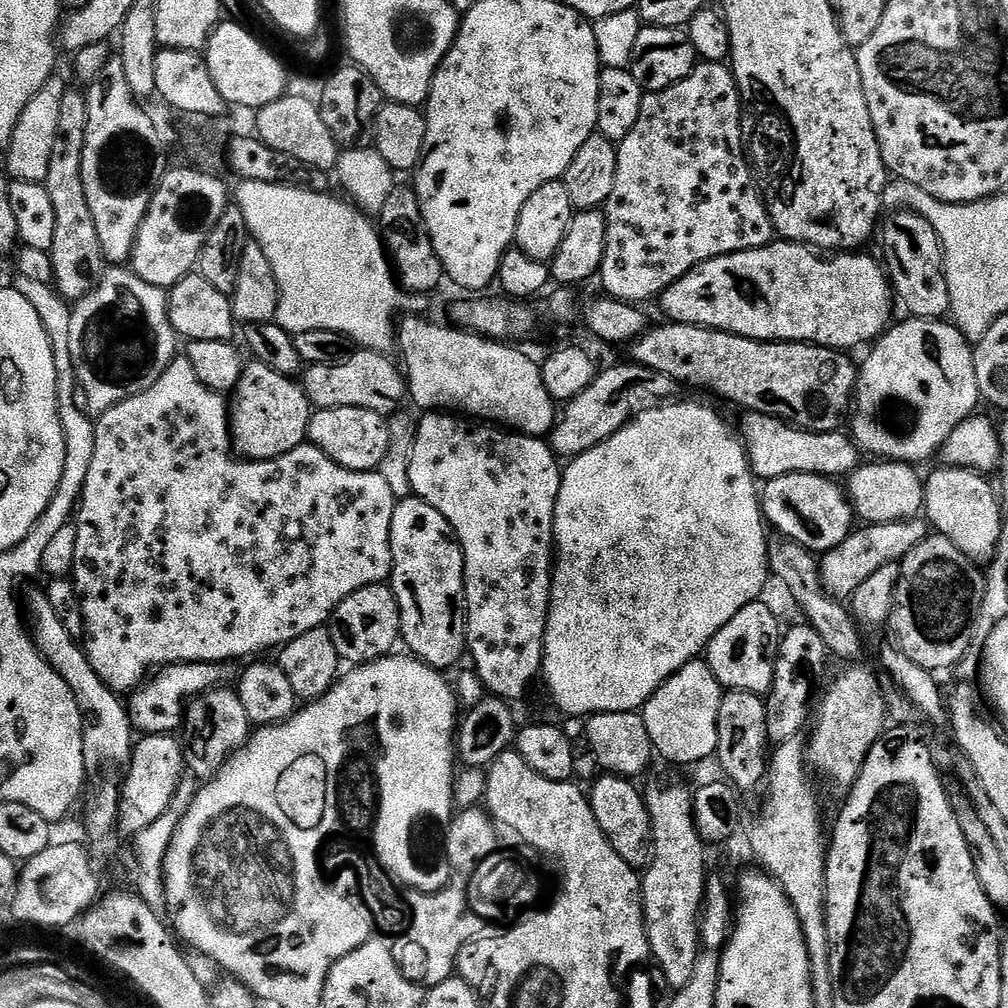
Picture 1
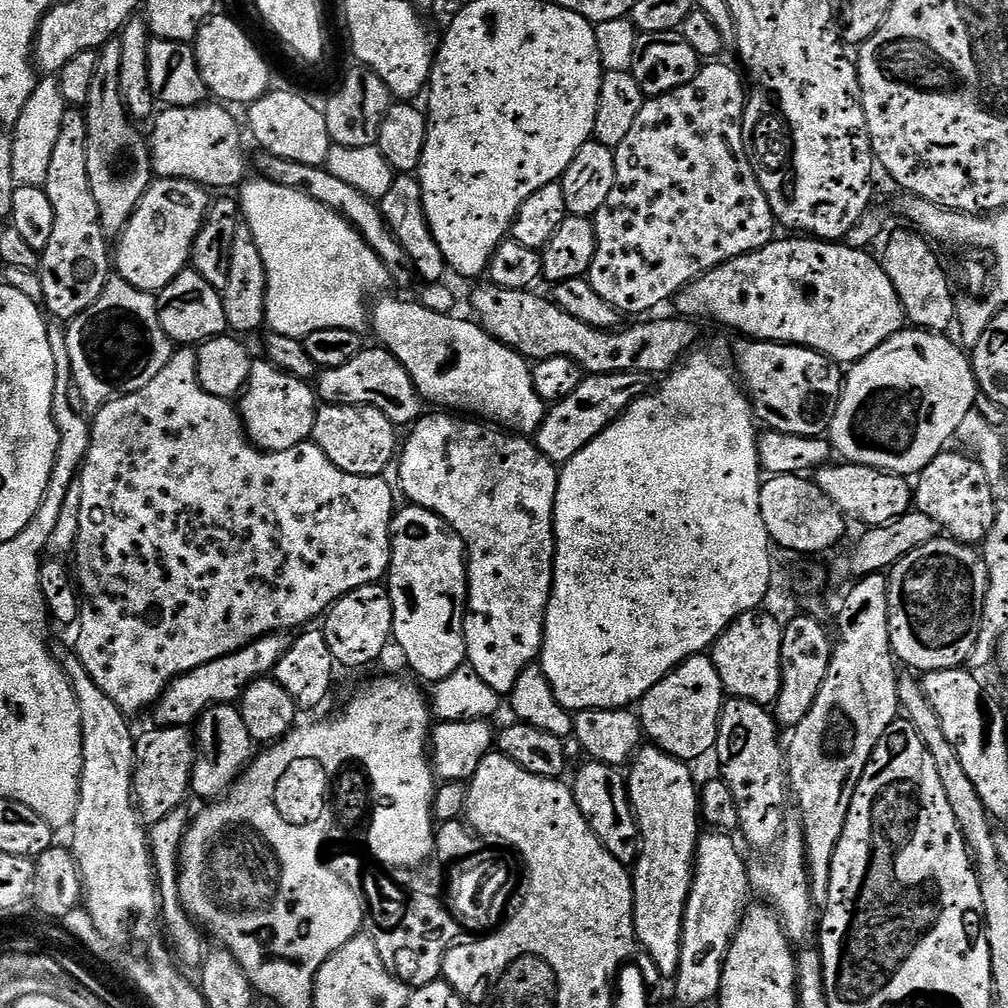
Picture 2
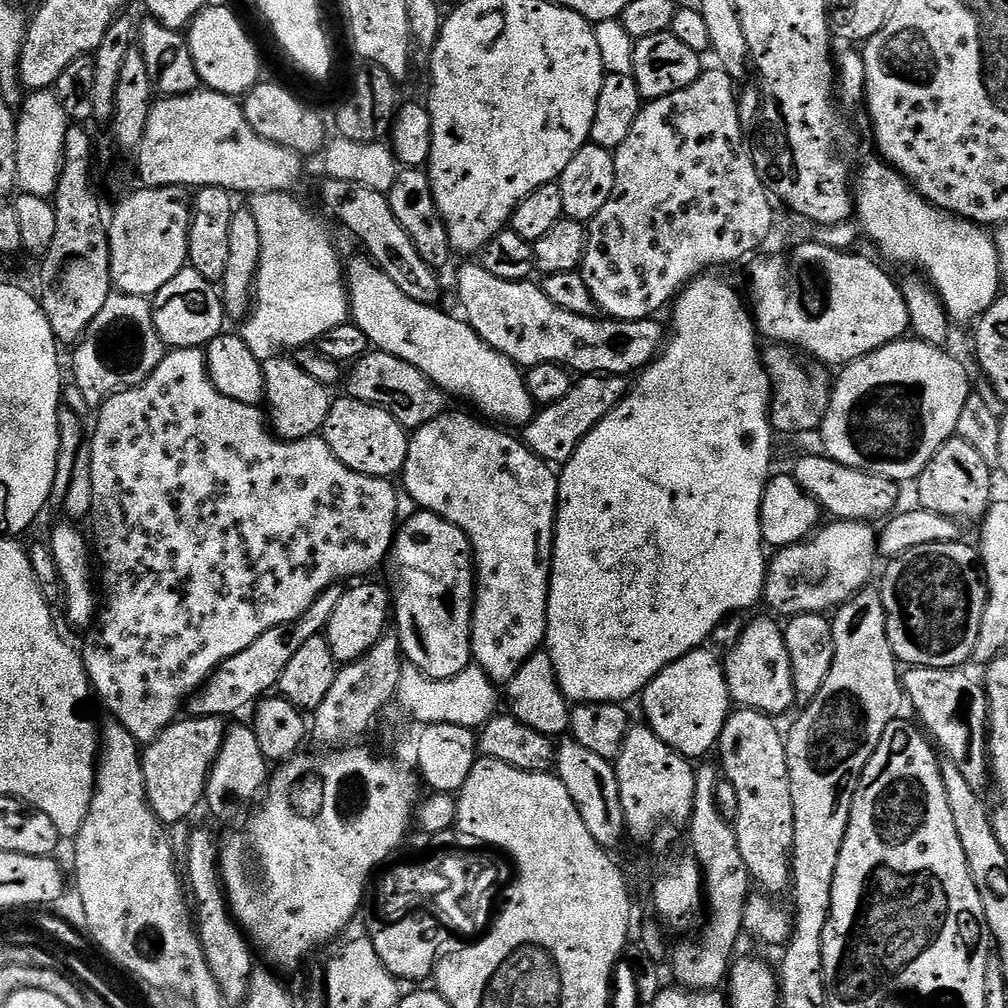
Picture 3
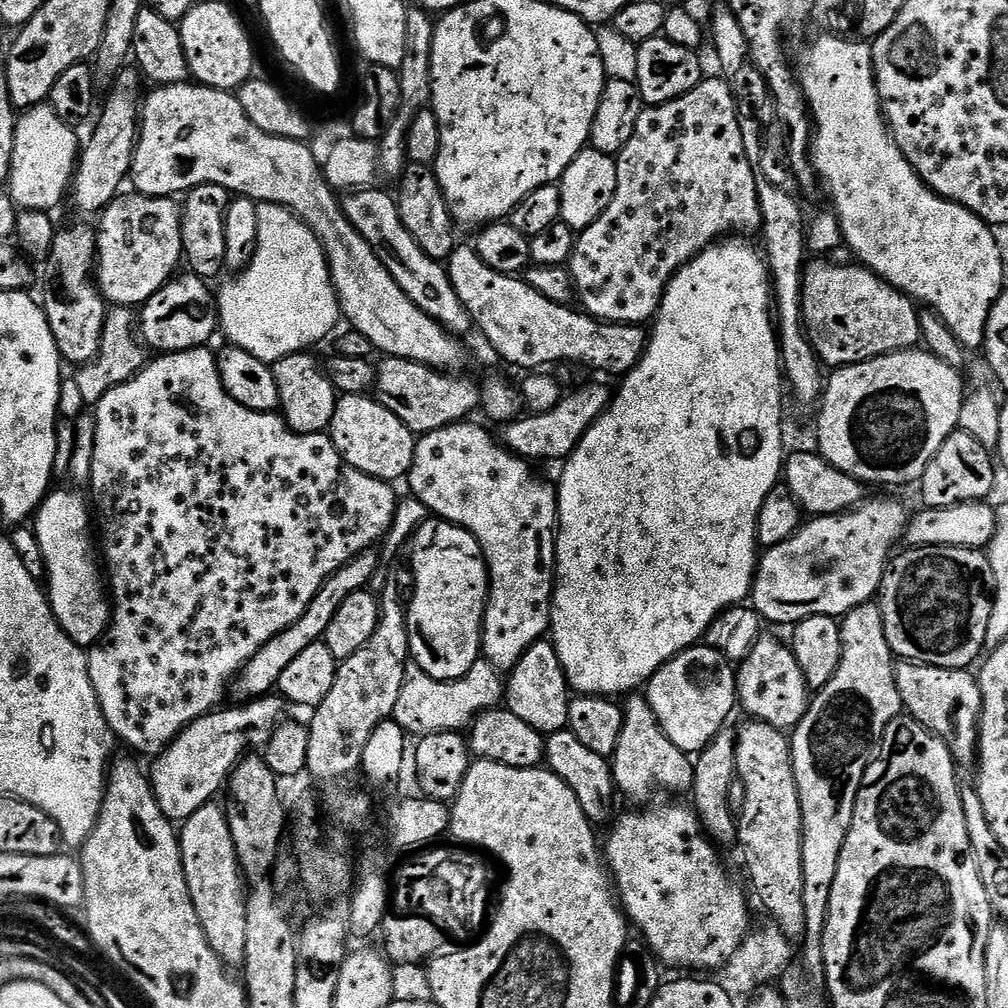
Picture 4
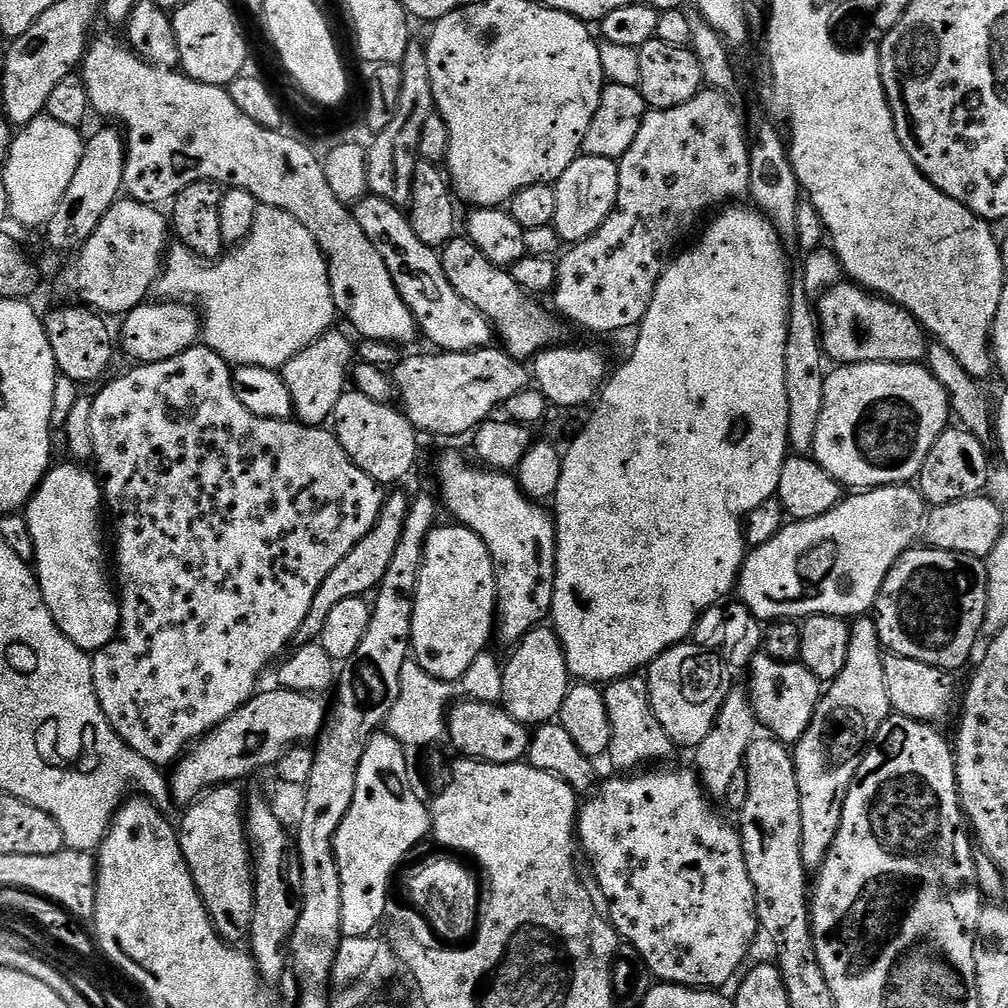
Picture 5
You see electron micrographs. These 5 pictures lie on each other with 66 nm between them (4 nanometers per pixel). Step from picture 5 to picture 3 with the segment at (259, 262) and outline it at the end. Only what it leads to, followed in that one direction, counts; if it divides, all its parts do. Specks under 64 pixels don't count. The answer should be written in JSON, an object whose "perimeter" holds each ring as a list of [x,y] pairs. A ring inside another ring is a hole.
{"perimeter":[[[262,192],[255,197],[254,211],[258,218],[258,234],[262,234],[262,254],[256,275],[254,303],[243,321],[242,335],[246,346],[250,346],[261,362],[281,350],[288,350],[284,348],[295,350],[315,345],[326,330],[334,330],[334,326],[342,326],[350,320],[345,265],[342,260],[340,264],[340,256],[327,230],[316,221],[315,214],[304,208],[303,202],[296,198],[287,192]]]}

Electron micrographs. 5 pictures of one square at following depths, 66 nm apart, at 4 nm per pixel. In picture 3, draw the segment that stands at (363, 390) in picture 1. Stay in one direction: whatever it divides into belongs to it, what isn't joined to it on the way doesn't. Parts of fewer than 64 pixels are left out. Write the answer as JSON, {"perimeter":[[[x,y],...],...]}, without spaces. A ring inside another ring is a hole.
{"perimeter":[[[369,350],[351,365],[350,371],[352,373],[349,376],[347,373],[346,376],[347,395],[354,400],[382,406],[382,410],[394,414],[394,418],[398,418],[398,422],[406,430],[418,429],[446,410],[445,393],[432,384],[430,378],[422,374],[422,370],[410,366],[410,362],[402,362],[402,358],[394,354]]]}

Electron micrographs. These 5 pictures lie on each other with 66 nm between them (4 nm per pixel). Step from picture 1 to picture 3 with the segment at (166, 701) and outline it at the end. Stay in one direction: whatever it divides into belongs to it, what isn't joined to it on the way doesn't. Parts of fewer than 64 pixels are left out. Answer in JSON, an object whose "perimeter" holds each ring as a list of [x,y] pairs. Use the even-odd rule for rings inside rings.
{"perimeter":[[[333,586],[327,588],[324,593],[315,600],[293,624],[274,626],[274,630],[266,630],[259,638],[254,638],[246,650],[234,654],[234,658],[226,658],[216,668],[216,671],[204,681],[198,691],[187,701],[186,708],[193,717],[218,716],[229,718],[235,712],[243,708],[251,709],[261,698],[269,695],[279,685],[282,678],[282,670],[293,660],[294,654],[304,643],[310,642],[310,638],[321,635],[327,629],[330,622],[330,614],[334,614],[334,606],[338,606],[338,598],[341,589]]]}

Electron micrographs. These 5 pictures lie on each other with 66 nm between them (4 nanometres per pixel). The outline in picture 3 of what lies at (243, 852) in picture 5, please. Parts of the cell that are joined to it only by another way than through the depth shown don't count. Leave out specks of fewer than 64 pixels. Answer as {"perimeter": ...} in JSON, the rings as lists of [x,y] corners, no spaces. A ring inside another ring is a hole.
{"perimeter":[[[193,827],[191,829],[191,831],[189,831],[189,833],[188,833],[188,851],[187,851],[184,859],[186,859],[186,862],[188,864],[188,876],[187,876],[187,872],[186,872],[187,881],[188,881],[188,878],[190,880],[190,882],[188,881],[188,886],[189,886],[191,895],[193,892],[193,894],[196,898],[196,904],[198,906],[198,910],[196,909],[195,914],[194,914],[194,918],[195,918],[196,925],[197,925],[197,932],[199,934],[200,944],[203,946],[204,957],[207,960],[207,965],[210,966],[211,973],[214,974],[215,981],[218,982],[218,986],[220,988],[220,993],[224,996],[225,1003],[230,1006],[232,1006],[232,1004],[236,1004],[236,1006],[238,1006],[243,1003],[245,997],[248,994],[248,980],[252,976],[252,971],[256,967],[256,962],[252,960],[252,954],[250,952],[250,950],[252,951],[252,948],[251,948],[250,942],[247,938],[247,935],[243,932],[243,929],[240,928],[238,923],[236,923],[236,921],[231,913],[230,904],[229,904],[227,895],[225,894],[225,891],[223,894],[222,888],[218,882],[217,872],[218,872],[218,854],[219,854],[219,852],[220,852],[220,848],[218,845],[216,845],[216,836],[214,833],[211,832],[210,829]]]}

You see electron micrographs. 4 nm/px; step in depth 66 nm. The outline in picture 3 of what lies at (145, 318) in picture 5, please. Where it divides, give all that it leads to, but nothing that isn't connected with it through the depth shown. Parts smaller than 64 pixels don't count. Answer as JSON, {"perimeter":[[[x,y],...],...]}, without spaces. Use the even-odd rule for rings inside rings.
{"perimeter":[[[186,266],[162,290],[158,290],[150,300],[154,326],[169,349],[201,348],[225,331],[224,299],[217,285],[212,284],[198,270]]]}

